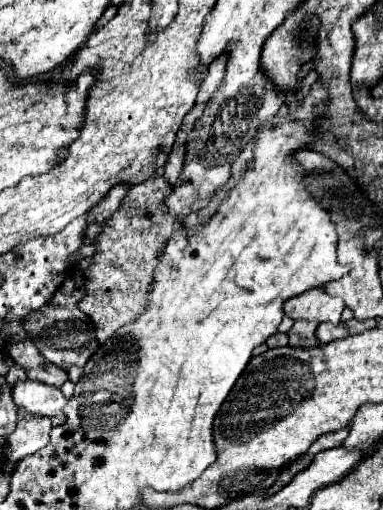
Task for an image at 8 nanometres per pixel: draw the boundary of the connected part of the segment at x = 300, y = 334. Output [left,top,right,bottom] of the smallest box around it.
[289,321,319,347]

